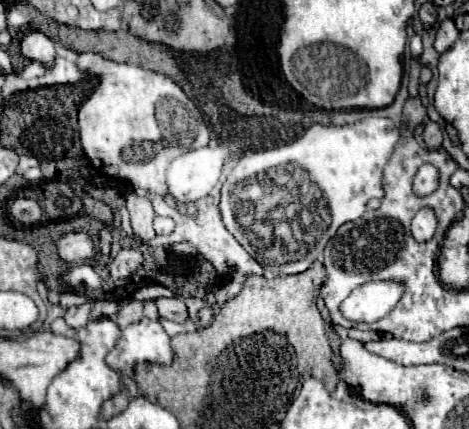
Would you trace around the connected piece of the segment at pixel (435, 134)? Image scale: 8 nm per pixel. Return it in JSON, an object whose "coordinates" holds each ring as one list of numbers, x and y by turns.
{"coordinates":[[427,122,425,132,423,132,423,140,425,140,425,144,427,144,429,150,439,148,441,142,443,142,443,130,435,122]]}

